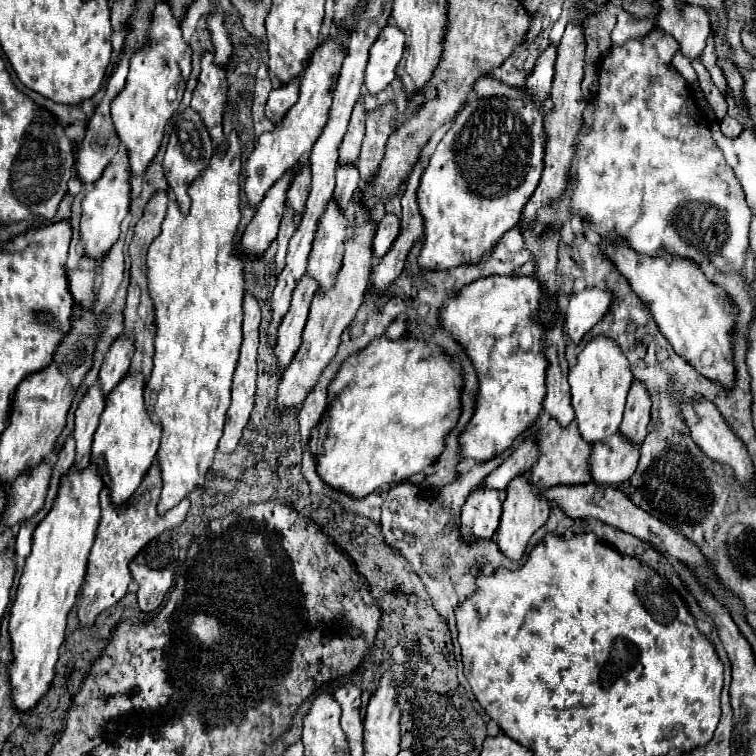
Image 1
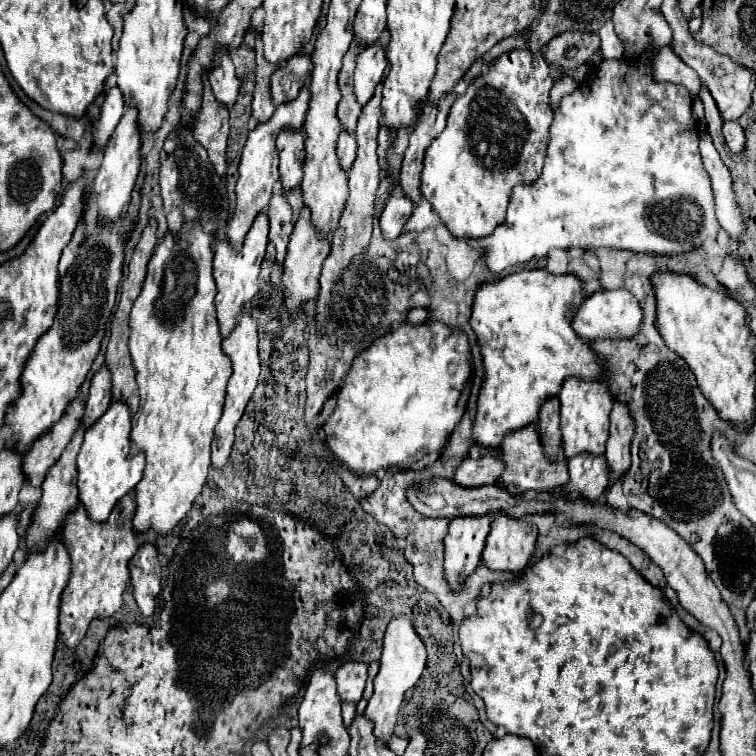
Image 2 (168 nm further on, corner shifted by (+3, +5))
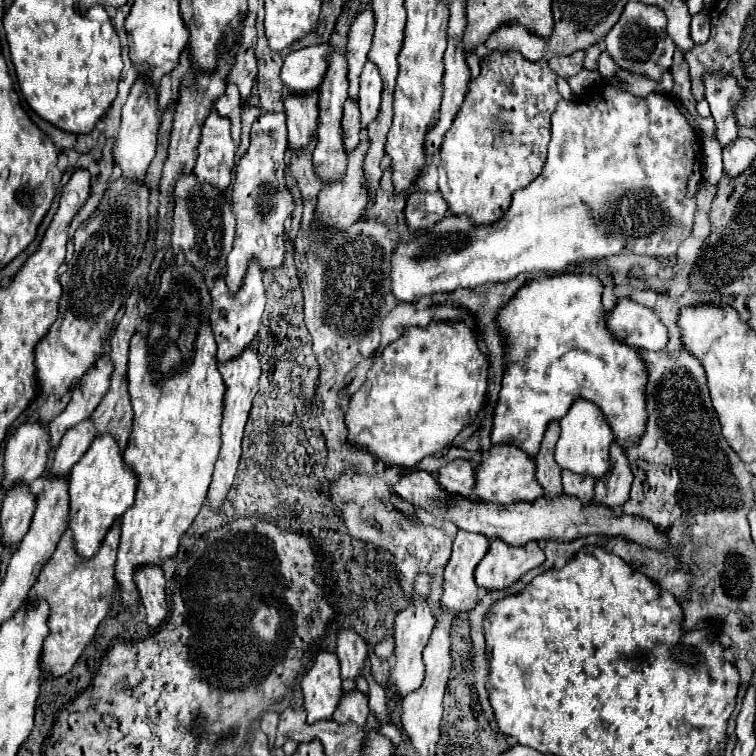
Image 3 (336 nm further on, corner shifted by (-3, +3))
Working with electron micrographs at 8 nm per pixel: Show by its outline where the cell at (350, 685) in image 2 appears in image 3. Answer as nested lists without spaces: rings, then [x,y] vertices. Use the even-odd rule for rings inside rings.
[[[344,629],[338,633],[338,647],[336,647],[336,655],[340,659],[340,667],[342,667],[342,679],[356,679],[362,677],[362,669],[364,669],[364,661],[370,657],[368,655],[368,645],[366,641],[356,635],[352,629]]]

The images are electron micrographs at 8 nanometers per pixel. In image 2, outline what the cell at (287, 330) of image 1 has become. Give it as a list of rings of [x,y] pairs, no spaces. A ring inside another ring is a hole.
[[[304,207],[300,211],[300,217],[294,225],[294,233],[290,237],[290,245],[288,245],[288,255],[284,261],[284,287],[286,287],[286,307],[290,313],[296,313],[300,305],[304,305],[306,301],[310,301],[312,297],[318,295],[318,277],[322,271],[322,263],[330,253],[330,239],[328,237],[320,237],[318,231],[314,229],[312,221],[310,221],[310,209]]]

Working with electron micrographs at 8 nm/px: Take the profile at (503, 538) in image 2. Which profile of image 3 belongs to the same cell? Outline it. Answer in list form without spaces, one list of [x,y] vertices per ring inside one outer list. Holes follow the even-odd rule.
[[[492,539],[486,557],[476,567],[476,585],[484,589],[506,589],[526,571],[538,567],[544,559],[544,551],[538,543],[512,547],[502,539]]]

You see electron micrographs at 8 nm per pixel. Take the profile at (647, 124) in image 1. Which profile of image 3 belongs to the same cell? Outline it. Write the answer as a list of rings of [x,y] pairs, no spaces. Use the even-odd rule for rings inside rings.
[[[604,85],[588,99],[572,99],[572,101],[560,101],[556,111],[552,113],[552,141],[548,145],[548,159],[544,163],[542,173],[526,187],[514,193],[512,205],[506,211],[506,215],[488,227],[474,225],[468,217],[448,217],[442,219],[434,231],[424,231],[416,235],[410,243],[400,243],[392,257],[392,293],[400,301],[418,301],[424,295],[436,295],[436,293],[452,293],[456,289],[468,287],[474,289],[478,285],[486,283],[498,283],[498,281],[510,281],[518,273],[536,273],[536,271],[562,271],[570,263],[580,261],[594,261],[604,259],[618,253],[632,253],[632,255],[662,255],[672,257],[676,255],[676,249],[680,243],[692,235],[694,215],[696,215],[696,193],[702,183],[702,169],[700,169],[700,141],[696,135],[696,129],[686,121],[686,117],[680,113],[676,101],[668,93],[650,93],[648,97],[636,97],[620,87]]]

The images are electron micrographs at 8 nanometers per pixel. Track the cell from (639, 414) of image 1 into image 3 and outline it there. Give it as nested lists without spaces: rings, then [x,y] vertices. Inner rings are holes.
[[[614,439],[610,445],[610,469],[608,473],[596,481],[596,495],[592,503],[602,503],[612,509],[624,505],[628,501],[632,485],[632,469],[626,459],[624,449]]]

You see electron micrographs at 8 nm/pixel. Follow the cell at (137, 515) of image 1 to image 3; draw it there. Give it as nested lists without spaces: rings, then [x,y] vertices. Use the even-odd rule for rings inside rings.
[[[116,521],[110,533],[100,543],[98,553],[90,559],[84,559],[74,549],[72,533],[66,531],[54,555],[40,571],[28,597],[32,601],[44,597],[50,603],[50,635],[48,641],[44,641],[44,655],[42,655],[44,671],[50,671],[56,677],[68,673],[74,667],[76,659],[82,655],[84,647],[94,639],[98,625],[108,615],[114,595],[118,591],[114,575],[118,543],[120,543],[120,523]]]

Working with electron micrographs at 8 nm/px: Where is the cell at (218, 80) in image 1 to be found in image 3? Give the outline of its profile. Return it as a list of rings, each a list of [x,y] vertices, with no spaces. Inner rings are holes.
[[[214,107],[202,127],[198,153],[200,155],[194,167],[198,179],[204,179],[206,183],[212,183],[224,191],[232,179],[236,145],[230,137],[228,117],[218,115]]]

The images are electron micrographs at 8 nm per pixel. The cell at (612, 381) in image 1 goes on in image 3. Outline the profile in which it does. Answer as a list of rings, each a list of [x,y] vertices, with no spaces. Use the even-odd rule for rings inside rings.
[[[576,399],[572,403],[572,407],[568,409],[568,413],[562,417],[560,427],[562,427],[562,433],[560,433],[560,439],[556,443],[556,463],[562,469],[570,469],[574,473],[592,475],[592,477],[600,479],[610,467],[608,465],[608,459],[610,459],[608,449],[610,449],[610,443],[614,437],[600,407],[592,401]]]

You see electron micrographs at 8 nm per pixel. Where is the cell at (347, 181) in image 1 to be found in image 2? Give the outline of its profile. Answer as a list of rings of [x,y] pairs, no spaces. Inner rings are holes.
[[[342,129],[340,135],[338,135],[338,149],[336,151],[338,151],[338,157],[340,157],[344,171],[348,171],[350,165],[354,163],[354,157],[356,157],[354,133],[346,133],[346,129]]]

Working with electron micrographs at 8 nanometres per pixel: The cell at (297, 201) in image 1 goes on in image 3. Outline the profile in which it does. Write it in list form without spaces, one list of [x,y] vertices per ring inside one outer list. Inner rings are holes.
[[[288,95],[284,107],[290,149],[300,151],[310,143],[318,127],[318,95]]]

